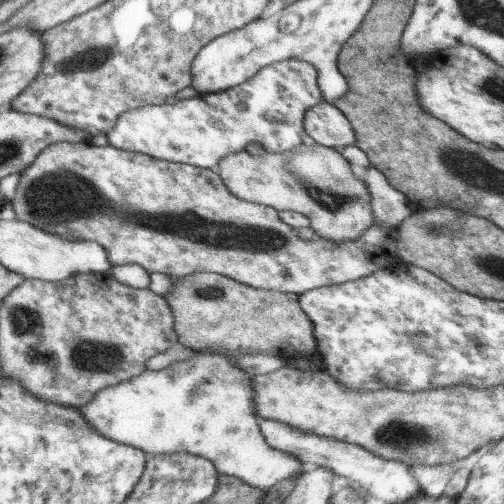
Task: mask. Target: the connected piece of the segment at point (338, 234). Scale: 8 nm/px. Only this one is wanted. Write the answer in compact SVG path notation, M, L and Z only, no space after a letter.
M306 141L284 152L250 155L245 148L238 149L215 169L234 196L278 211L299 212L310 220L315 236L343 243L357 241L375 222L370 190L352 173L350 165L339 150Z

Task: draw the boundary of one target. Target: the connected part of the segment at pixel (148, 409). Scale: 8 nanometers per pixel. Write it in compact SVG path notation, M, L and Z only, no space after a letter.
M194 351L194 356L180 362L175 362L172 365L168 365L168 367L162 370L147 370L146 372L142 372L141 375L135 376L133 379L121 382L113 387L105 388L101 392L98 392L98 396L94 396L94 400L90 403L87 403L82 408L77 407L77 409L80 409L85 414L89 423L102 436L105 436L110 440L118 441L122 445L130 445L142 449L148 454L148 456L183 452L194 453L195 455L206 457L208 460L211 460L220 475L230 475L243 480L245 483L248 483L250 486L256 487L257 489L268 490L272 488L274 484L280 482L280 480L296 476L300 470L304 470L308 467L294 455L275 449L268 443L265 437L262 436L260 424L257 422L257 404L255 403L255 388L251 381L252 376L246 373L242 368L239 368L234 363L235 359L237 358L219 355L218 353L211 353L210 351Z

